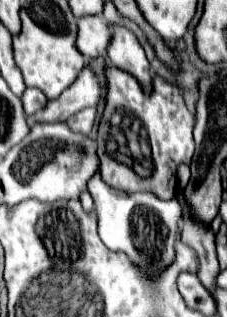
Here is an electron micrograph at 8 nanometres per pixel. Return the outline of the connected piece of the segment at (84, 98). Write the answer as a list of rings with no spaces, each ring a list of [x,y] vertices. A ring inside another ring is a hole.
[[[83,68],[79,78],[59,98],[49,100],[43,110],[35,112],[35,116],[27,116],[27,124],[29,128],[33,128],[35,124],[41,122],[65,122],[75,112],[87,106],[95,106],[101,94],[103,88],[95,78],[95,74],[91,72],[91,68]]]

